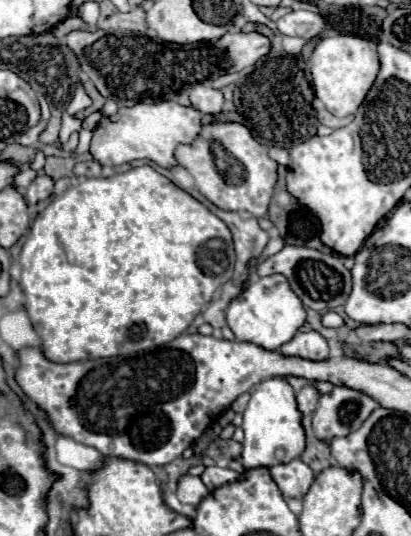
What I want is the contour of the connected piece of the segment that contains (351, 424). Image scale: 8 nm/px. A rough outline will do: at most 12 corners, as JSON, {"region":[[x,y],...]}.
{"region":[[335,386],[313,412],[321,442],[361,428],[379,404]]}

